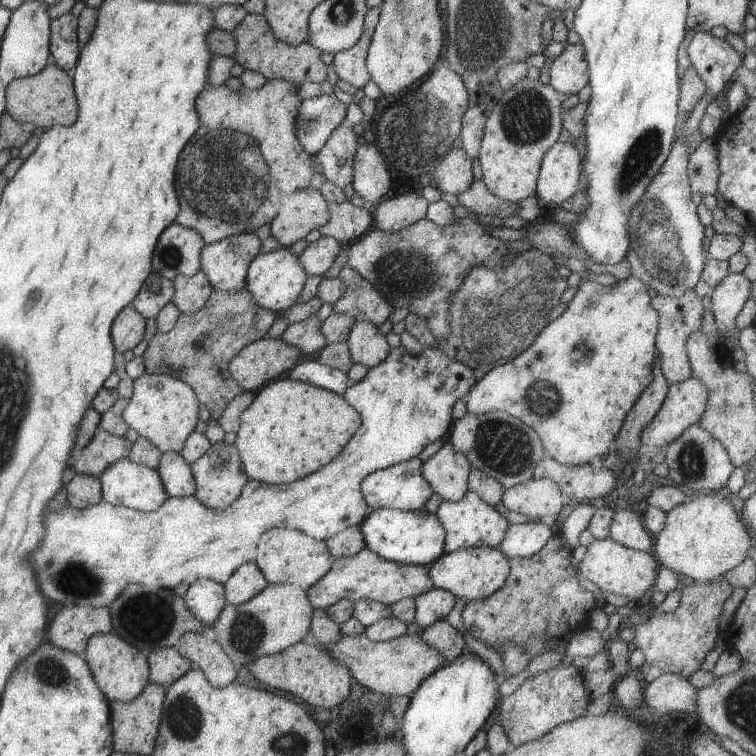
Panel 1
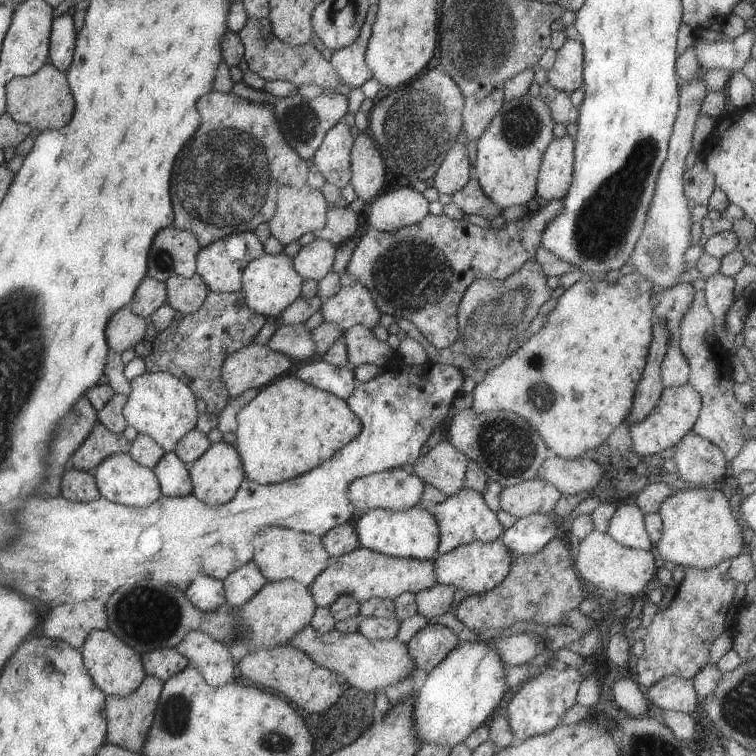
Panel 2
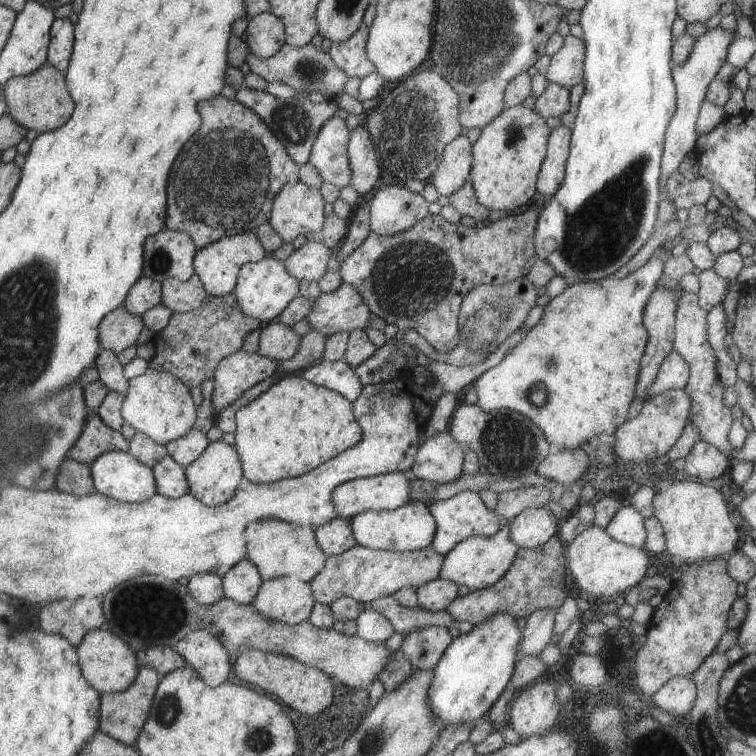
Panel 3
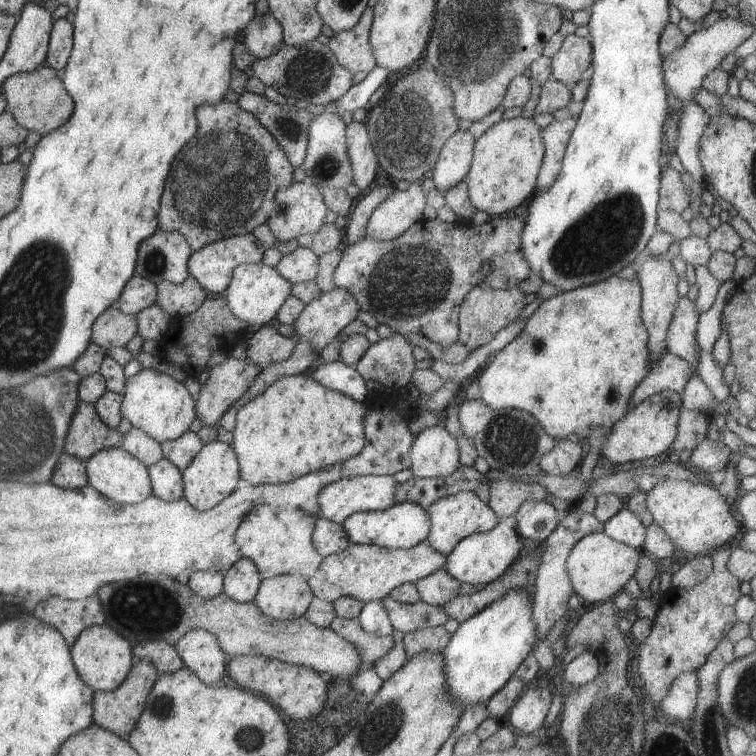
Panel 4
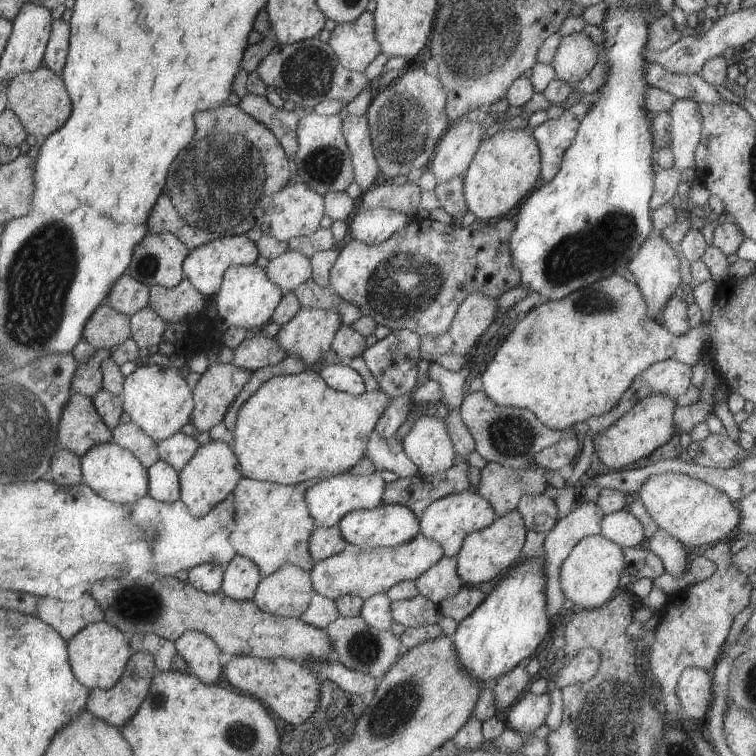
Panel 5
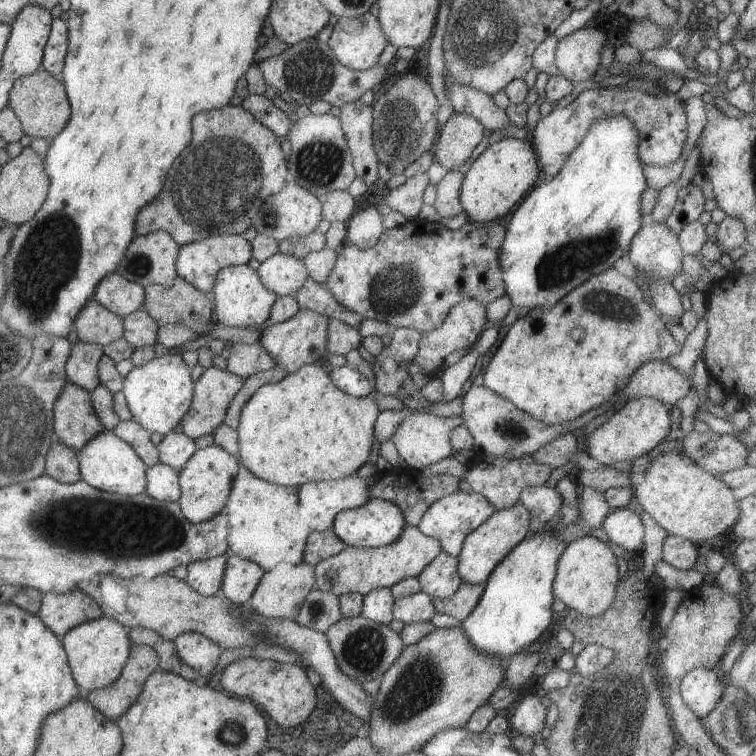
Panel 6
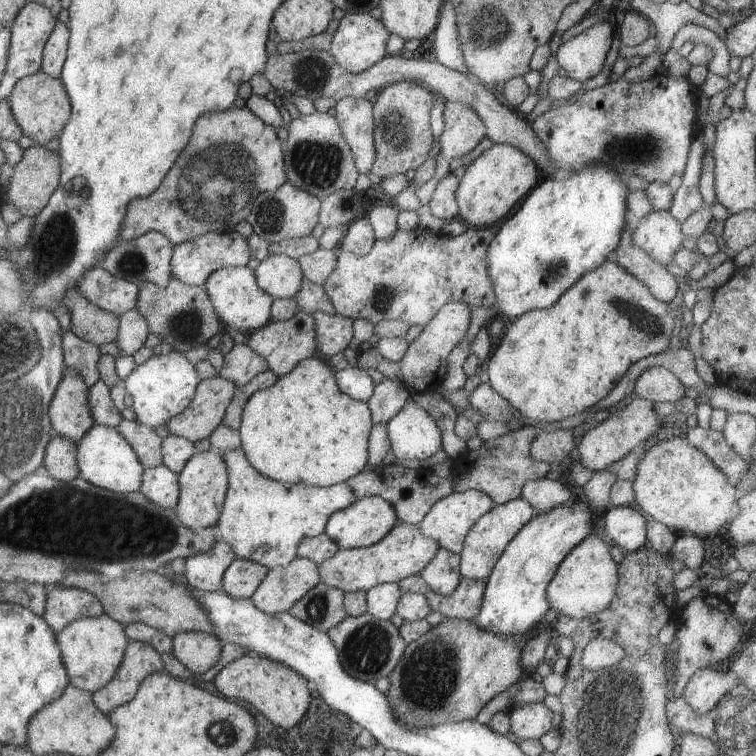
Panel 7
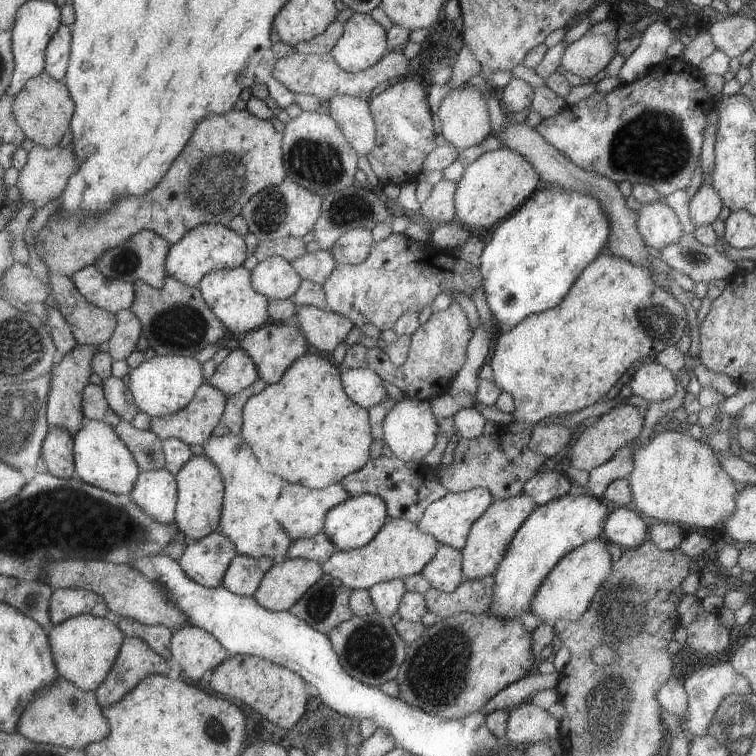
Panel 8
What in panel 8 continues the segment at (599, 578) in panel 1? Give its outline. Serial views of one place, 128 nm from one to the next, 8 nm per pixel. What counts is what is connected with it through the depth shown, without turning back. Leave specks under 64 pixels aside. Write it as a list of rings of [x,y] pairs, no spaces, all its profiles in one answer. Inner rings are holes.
[[[602,538],[593,539],[564,554],[545,578],[542,578],[541,584],[528,602],[531,614],[540,618],[543,623],[552,623],[557,619],[573,621],[579,618],[610,571],[612,558],[607,545]]]

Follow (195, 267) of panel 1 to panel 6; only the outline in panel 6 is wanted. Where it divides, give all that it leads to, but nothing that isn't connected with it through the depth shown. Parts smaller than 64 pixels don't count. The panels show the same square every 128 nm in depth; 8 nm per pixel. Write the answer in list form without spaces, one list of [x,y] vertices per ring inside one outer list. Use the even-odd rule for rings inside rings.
[[[153,231],[146,235],[135,235],[123,251],[114,272],[127,282],[140,284],[142,287],[158,284],[163,288],[173,286],[175,272],[175,259],[179,245],[165,231]]]

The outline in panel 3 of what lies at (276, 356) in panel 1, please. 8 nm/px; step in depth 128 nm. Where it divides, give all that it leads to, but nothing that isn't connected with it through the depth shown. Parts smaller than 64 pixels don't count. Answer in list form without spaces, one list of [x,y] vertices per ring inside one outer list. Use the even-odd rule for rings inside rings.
[[[241,349],[220,359],[212,376],[210,399],[214,414],[237,400],[249,387],[272,375],[276,364],[257,352],[248,354]]]

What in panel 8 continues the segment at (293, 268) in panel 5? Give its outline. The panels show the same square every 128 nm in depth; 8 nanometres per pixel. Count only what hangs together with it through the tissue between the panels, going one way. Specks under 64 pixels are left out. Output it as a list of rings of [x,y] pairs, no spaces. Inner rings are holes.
[[[278,256],[265,257],[250,271],[251,287],[270,299],[289,299],[301,282],[290,261]]]

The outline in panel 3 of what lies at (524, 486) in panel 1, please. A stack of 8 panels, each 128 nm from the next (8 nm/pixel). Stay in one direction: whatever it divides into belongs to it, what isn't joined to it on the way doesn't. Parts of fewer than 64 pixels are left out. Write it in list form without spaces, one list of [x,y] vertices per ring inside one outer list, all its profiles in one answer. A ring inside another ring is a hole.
[[[542,486],[519,487],[497,494],[497,501],[493,511],[502,521],[509,522],[521,512],[521,509],[546,507],[549,498],[551,498],[549,490]]]

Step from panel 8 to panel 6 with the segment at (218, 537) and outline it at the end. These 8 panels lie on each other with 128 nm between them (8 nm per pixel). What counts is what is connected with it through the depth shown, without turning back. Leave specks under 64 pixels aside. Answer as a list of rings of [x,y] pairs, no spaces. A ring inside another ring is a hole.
[[[228,552],[186,566],[184,581],[204,597],[219,594]]]

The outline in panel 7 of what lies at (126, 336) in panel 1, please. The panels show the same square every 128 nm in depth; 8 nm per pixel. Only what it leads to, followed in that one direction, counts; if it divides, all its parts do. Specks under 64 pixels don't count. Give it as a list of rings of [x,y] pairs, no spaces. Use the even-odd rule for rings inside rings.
[[[77,288],[69,289],[60,300],[70,315],[70,331],[96,347],[113,342],[118,333],[118,316],[89,302]]]

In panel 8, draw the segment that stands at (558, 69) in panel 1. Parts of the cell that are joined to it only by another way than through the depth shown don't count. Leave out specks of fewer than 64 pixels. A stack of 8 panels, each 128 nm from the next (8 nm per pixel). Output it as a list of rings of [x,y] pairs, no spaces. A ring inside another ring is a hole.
[[[605,19],[586,30],[586,32],[564,49],[560,65],[578,78],[589,79],[607,63],[616,53],[618,24]]]

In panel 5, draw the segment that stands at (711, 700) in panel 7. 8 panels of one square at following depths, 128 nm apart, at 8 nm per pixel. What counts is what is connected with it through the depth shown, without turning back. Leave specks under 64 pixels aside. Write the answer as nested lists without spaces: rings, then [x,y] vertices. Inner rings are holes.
[[[695,666],[683,669],[675,684],[675,696],[683,710],[683,714],[691,720],[702,720],[707,716],[710,706],[711,671],[705,671]]]

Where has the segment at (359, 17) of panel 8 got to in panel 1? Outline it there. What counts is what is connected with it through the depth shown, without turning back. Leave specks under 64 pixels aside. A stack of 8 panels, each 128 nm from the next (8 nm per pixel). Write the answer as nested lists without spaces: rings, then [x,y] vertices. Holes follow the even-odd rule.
[[[369,7],[364,14],[363,30],[357,42],[348,49],[336,52],[332,58],[333,68],[338,78],[349,82],[357,89],[362,89],[370,81],[365,59],[379,13],[380,7]]]

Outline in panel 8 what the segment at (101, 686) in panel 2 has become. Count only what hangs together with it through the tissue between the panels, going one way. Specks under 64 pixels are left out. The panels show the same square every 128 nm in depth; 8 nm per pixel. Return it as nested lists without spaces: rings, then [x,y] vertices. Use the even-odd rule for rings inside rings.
[[[78,614],[49,626],[46,637],[58,676],[82,691],[95,691],[103,682],[125,638],[114,620],[88,614]]]

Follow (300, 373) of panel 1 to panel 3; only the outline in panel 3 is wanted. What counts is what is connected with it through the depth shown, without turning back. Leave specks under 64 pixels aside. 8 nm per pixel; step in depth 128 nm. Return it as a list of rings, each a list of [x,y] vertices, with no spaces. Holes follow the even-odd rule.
[[[325,361],[311,365],[301,372],[301,378],[311,384],[335,391],[353,402],[362,391],[362,384],[353,369],[344,361]]]

